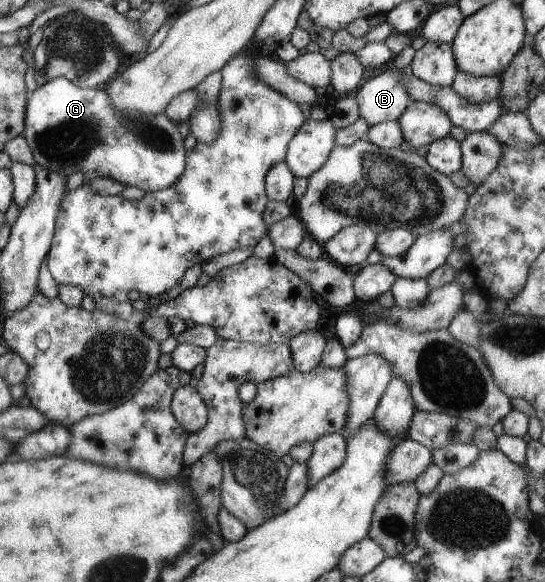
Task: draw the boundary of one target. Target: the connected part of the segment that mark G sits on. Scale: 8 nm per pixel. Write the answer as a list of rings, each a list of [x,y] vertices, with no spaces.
[[[55,78],[29,93],[26,107],[26,124],[23,135],[40,166],[57,172],[66,178],[77,171],[83,171],[86,177],[97,175],[111,178],[124,186],[133,185],[145,192],[155,192],[181,178],[188,154],[183,144],[184,138],[176,126],[163,111],[155,115],[133,114],[124,116],[114,110],[105,87],[82,88],[67,78]]]

